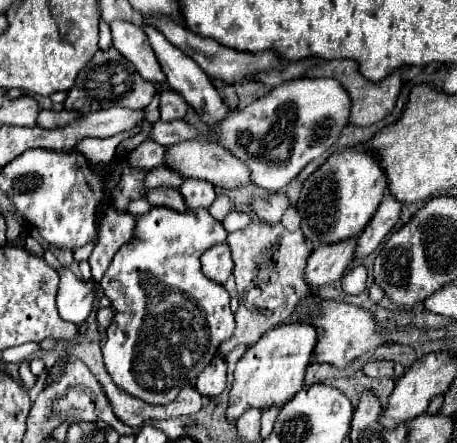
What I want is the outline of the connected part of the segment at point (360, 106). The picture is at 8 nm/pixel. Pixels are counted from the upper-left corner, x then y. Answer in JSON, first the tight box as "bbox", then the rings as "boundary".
{"bbox":[306,60,402,126],"boundary":[[[328,60],[320,66],[316,66],[314,70],[310,70],[306,76],[318,78],[318,76],[330,76],[336,78],[338,82],[342,82],[342,86],[348,90],[350,98],[352,98],[352,114],[350,114],[350,124],[354,126],[370,126],[374,122],[380,122],[382,118],[386,118],[394,108],[396,108],[396,100],[400,96],[402,90],[402,68],[396,68],[390,76],[386,76],[380,82],[372,82],[368,78],[364,78],[358,70],[358,64],[354,60]]]}

